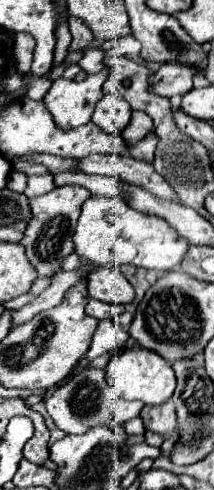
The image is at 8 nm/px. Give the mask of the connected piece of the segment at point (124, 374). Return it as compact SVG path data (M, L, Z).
M127 347L127 349L115 353L113 359L109 361L109 365L105 367L105 373L107 373L109 385L117 387L121 391L123 399L139 399L143 403L157 405L157 403L169 401L175 391L175 373L173 373L171 365L155 351L149 351L143 347Z

